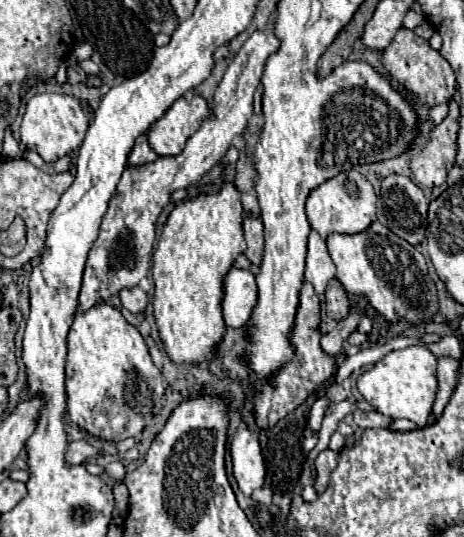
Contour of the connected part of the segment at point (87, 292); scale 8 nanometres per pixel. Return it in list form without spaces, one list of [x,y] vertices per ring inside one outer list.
[[[270,27],[270,31],[254,31],[228,65],[214,93],[214,101],[210,103],[210,117],[202,121],[200,129],[188,139],[182,153],[174,157],[158,157],[154,163],[146,163],[142,167],[124,169],[118,189],[112,195],[108,211],[102,219],[98,239],[88,253],[78,311],[86,311],[108,297],[118,295],[118,291],[124,287],[136,287],[148,275],[152,245],[156,239],[154,223],[162,207],[168,203],[172,191],[198,183],[226,155],[232,139],[242,135],[246,119],[252,115],[252,95],[260,85],[264,65],[276,51],[278,37],[274,27]]]

